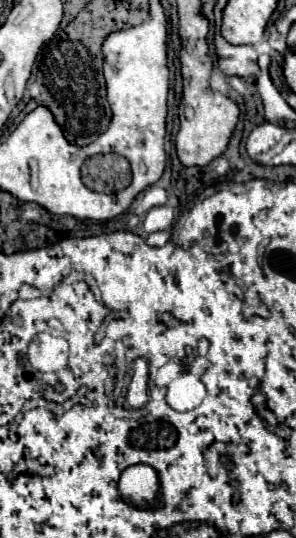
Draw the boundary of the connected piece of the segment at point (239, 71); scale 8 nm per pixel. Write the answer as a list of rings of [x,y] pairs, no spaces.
[[[216,28],[216,40],[218,40],[218,66],[228,76],[252,76],[258,72],[258,52],[250,44],[234,46],[228,40],[222,38],[220,30]]]

